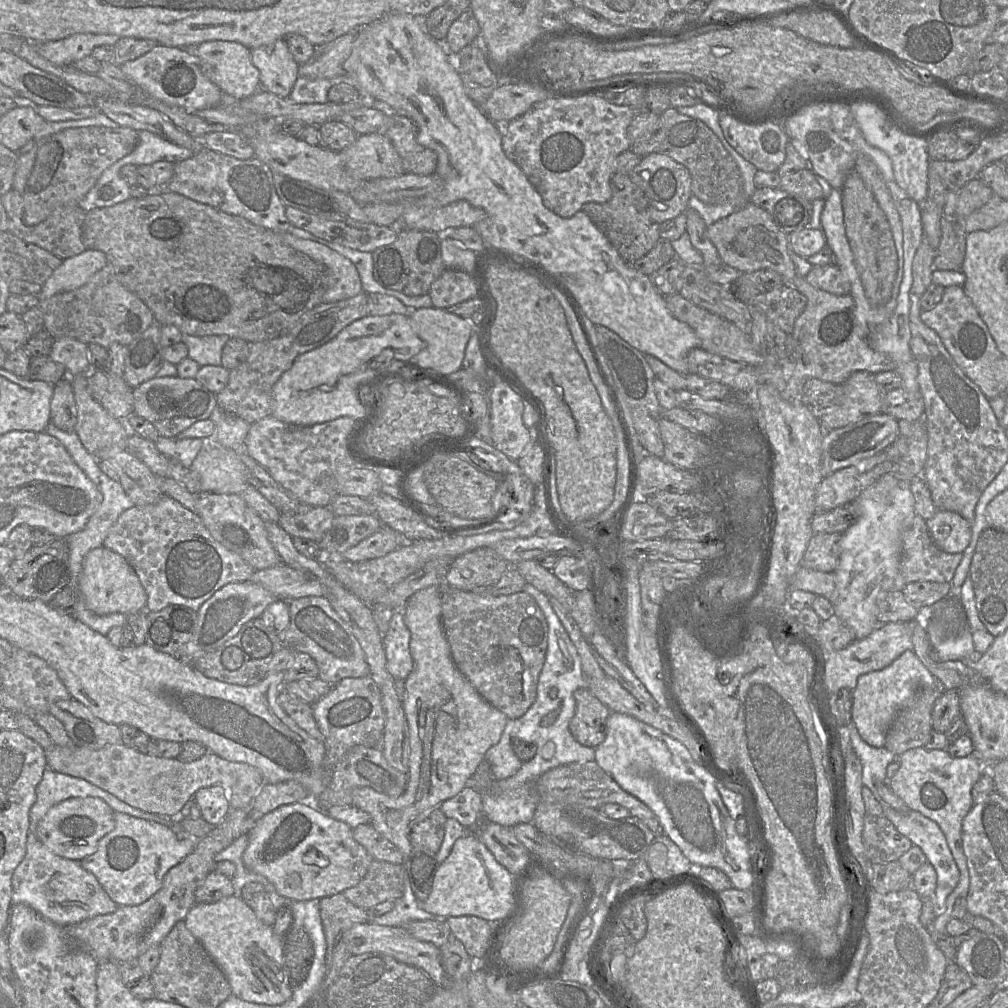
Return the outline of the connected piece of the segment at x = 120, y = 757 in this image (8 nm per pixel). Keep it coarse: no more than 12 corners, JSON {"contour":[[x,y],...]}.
{"contour":[[125,744],[55,745],[47,767],[142,811],[178,817],[204,787],[230,809],[265,781],[207,752],[183,762]]}

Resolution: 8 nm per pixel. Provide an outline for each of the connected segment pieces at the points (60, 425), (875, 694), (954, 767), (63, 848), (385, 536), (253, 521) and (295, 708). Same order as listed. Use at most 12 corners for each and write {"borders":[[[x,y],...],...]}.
{"borders":[[[68,376],[54,384],[50,422],[71,432],[77,407]],[[913,650],[858,677],[852,721],[884,747],[898,712],[936,678]],[[910,749],[889,787],[938,824],[959,869],[933,934],[967,911],[962,823],[984,773],[975,755]],[[69,798],[36,828],[54,854],[80,861],[115,828],[101,798]],[[382,525],[347,549],[350,562],[378,558],[413,542]],[[194,493],[212,537],[255,571],[281,558],[239,494]],[[285,690],[278,703],[300,728],[324,743],[313,706]]]}

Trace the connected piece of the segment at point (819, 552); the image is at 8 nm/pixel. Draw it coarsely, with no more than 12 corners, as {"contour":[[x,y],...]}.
{"contour":[[842,533],[814,534],[800,566],[833,572]]}

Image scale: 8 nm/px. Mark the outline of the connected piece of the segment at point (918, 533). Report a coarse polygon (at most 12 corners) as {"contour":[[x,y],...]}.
{"contour":[[916,515],[903,534],[901,574],[951,584],[963,553],[938,548]]}

